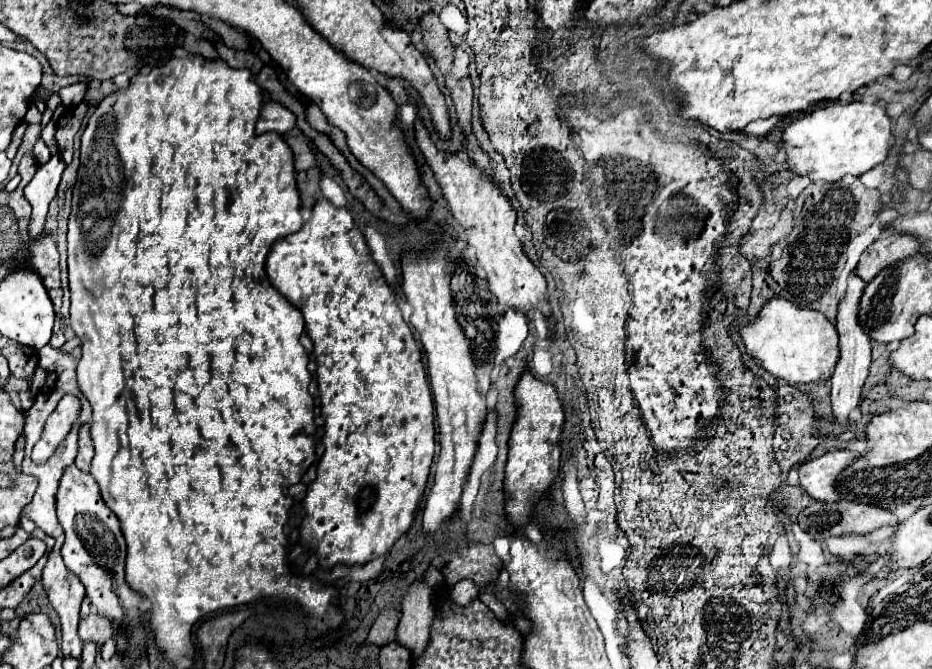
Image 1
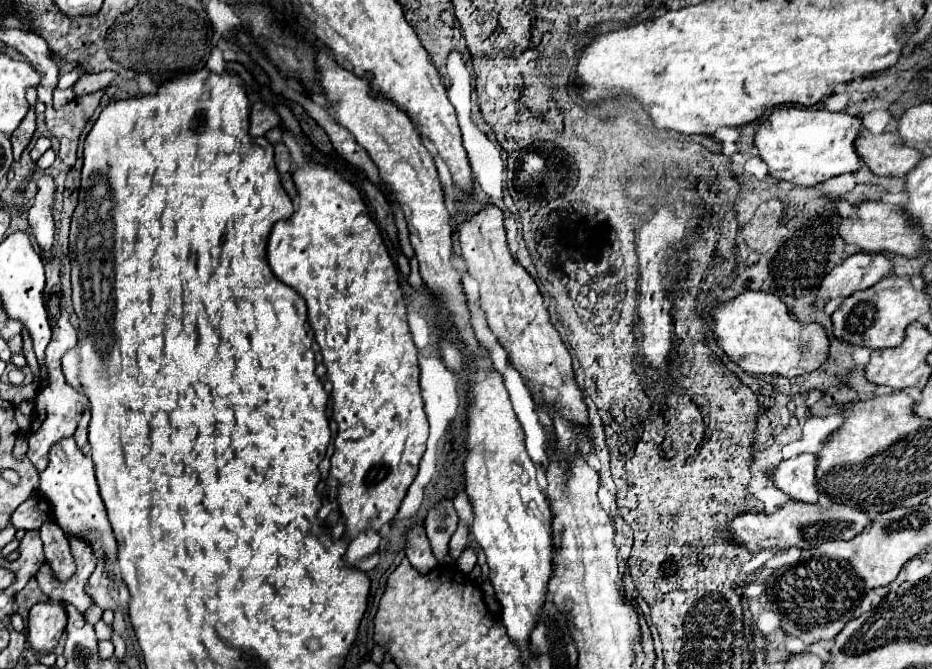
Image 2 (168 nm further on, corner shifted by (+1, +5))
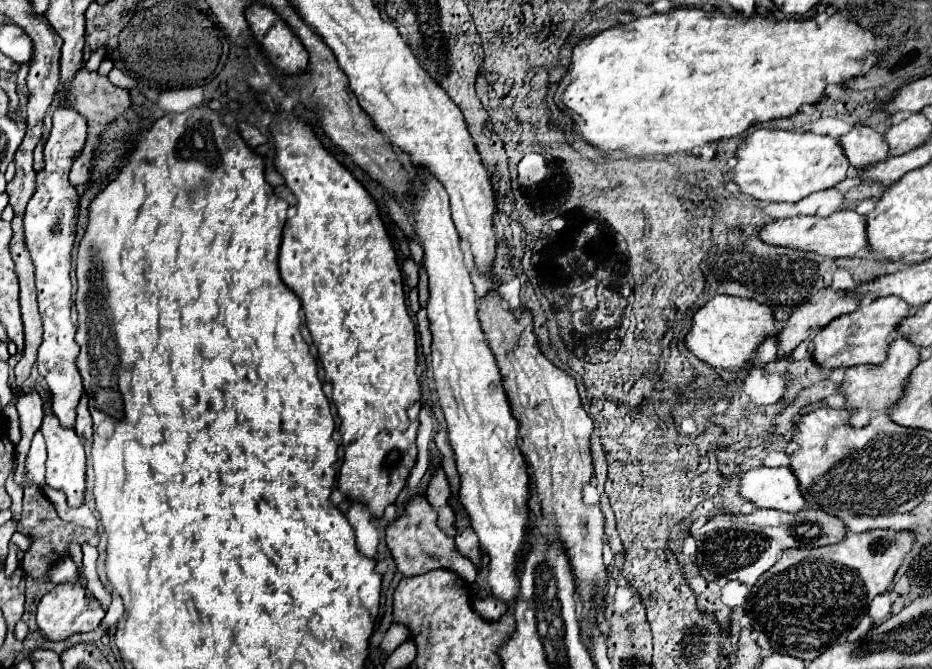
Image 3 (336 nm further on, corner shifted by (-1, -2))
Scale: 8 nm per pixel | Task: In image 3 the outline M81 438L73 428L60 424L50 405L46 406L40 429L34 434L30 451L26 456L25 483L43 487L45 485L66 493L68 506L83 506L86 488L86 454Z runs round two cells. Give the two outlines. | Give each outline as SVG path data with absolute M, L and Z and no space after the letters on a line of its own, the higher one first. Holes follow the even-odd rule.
M50 405L46 406L40 432L44 436L47 459L45 464L45 485L55 490L63 490L66 493L68 506L83 506L84 492L86 488L86 454L81 438L73 428L66 428L60 424L58 417L54 415Z
M40 429L34 434L31 441L30 451L26 456L25 483L43 487L45 486L45 464L47 449Z

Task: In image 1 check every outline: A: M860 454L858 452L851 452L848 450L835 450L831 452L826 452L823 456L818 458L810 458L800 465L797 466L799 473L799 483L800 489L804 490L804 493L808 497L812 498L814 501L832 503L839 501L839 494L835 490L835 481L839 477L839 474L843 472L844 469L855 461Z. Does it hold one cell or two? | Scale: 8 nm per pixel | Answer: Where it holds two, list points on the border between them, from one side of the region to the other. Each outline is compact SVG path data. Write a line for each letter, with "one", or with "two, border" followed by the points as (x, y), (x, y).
A: one

